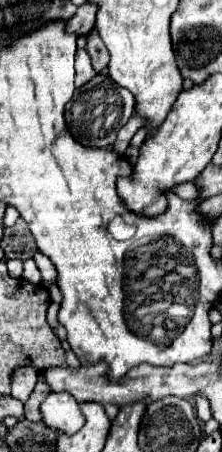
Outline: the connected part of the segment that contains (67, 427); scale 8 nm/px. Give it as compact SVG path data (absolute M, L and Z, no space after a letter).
M50 393L40 405L40 413L42 423L54 429L58 435L74 435L86 423L80 405L70 393Z

